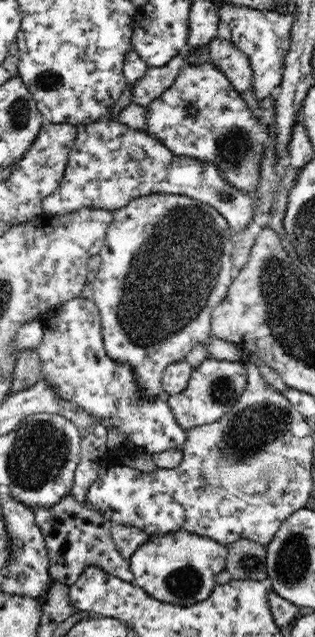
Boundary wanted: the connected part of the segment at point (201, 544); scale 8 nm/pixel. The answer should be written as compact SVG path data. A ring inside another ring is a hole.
M184 530L158 538L148 537L129 558L129 569L134 576L132 584L162 603L190 607L211 596L217 585L214 577L225 570L226 556L226 546Z

